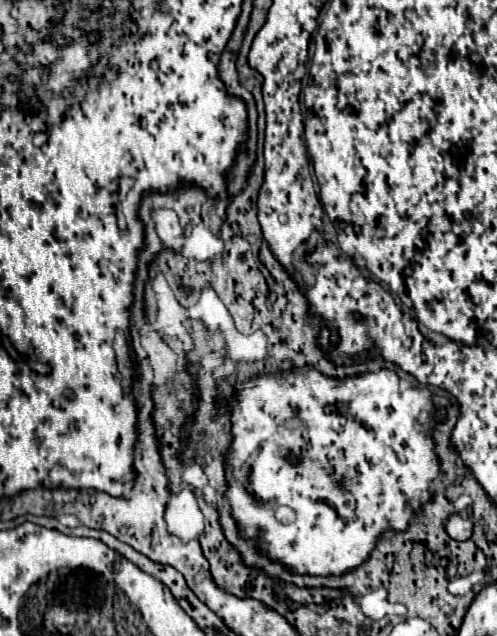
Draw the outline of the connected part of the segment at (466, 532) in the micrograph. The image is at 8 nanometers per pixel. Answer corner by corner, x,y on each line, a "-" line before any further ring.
449,515
447,523
445,523
445,531
455,541
467,541
473,535
473,521
463,519
459,515

